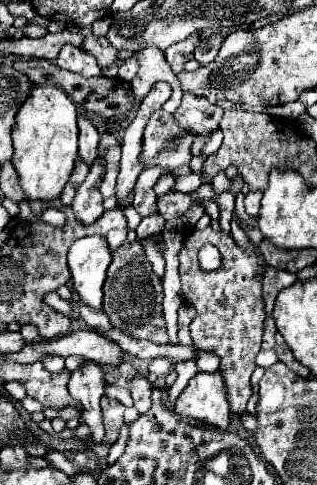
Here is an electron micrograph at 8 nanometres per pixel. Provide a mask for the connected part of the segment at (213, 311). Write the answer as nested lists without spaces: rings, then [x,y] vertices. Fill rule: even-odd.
[[[210,225],[203,231],[191,227],[189,233],[185,233],[183,253],[179,255],[179,259],[181,259],[179,273],[181,273],[185,303],[195,307],[197,311],[197,317],[191,321],[189,327],[191,339],[197,349],[211,351],[217,357],[221,357],[219,371],[227,387],[227,401],[231,411],[239,415],[245,411],[247,399],[251,397],[249,377],[255,369],[255,355],[261,349],[265,303],[261,297],[261,283],[257,281],[256,275],[261,271],[263,275],[267,266],[260,256],[235,247],[231,233],[215,231]],[[207,243],[216,246],[223,257],[221,267],[211,273],[203,271],[197,263],[197,251],[201,245]]]

